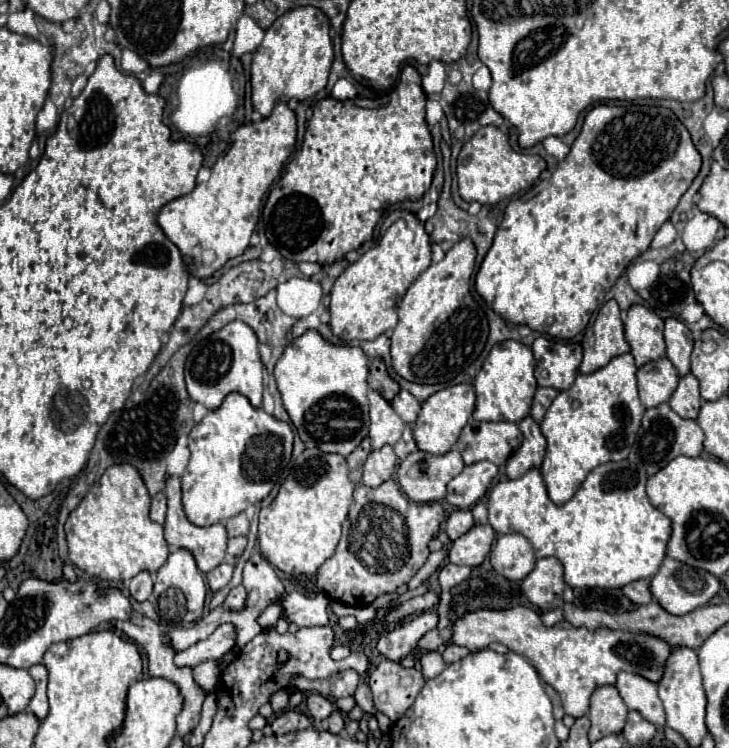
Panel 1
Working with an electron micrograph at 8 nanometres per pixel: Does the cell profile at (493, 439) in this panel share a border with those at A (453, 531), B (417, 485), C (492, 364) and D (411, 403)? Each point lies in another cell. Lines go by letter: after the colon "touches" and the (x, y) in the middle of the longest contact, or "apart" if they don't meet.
A: apart
B: touches (460, 454)
C: touches (487, 420)
D: apart

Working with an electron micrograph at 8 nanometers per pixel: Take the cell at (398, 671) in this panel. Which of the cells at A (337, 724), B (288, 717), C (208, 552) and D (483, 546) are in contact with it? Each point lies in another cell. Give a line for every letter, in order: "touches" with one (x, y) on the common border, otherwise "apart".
A: apart
B: apart
C: apart
D: apart

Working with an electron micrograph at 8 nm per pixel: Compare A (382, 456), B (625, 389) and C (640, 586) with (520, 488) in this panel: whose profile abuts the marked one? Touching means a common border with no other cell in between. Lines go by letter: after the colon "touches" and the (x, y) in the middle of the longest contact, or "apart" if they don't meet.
A: apart
B: touches (579, 485)
C: touches (633, 581)

